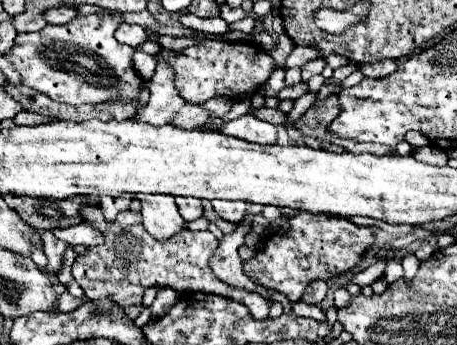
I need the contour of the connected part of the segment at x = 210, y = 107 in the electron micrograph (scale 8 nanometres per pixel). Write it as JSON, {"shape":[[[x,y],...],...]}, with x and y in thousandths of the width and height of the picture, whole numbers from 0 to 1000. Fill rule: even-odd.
{"shape":[[[475,281],[475,287],[457,287],[449,299],[435,299],[435,310],[449,310],[453,322],[462,322],[466,339],[492,339],[505,322],[510,293],[492,287],[492,281]]]}

